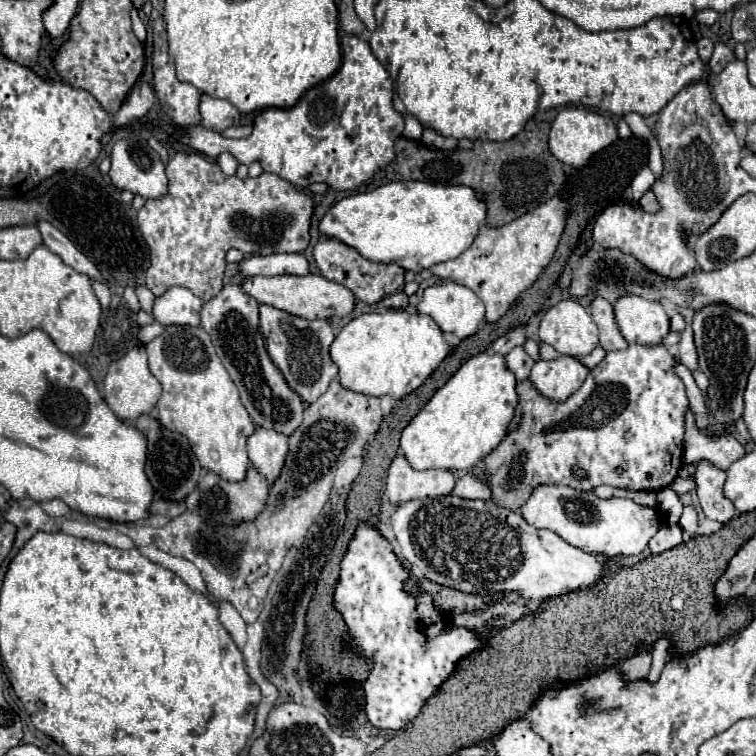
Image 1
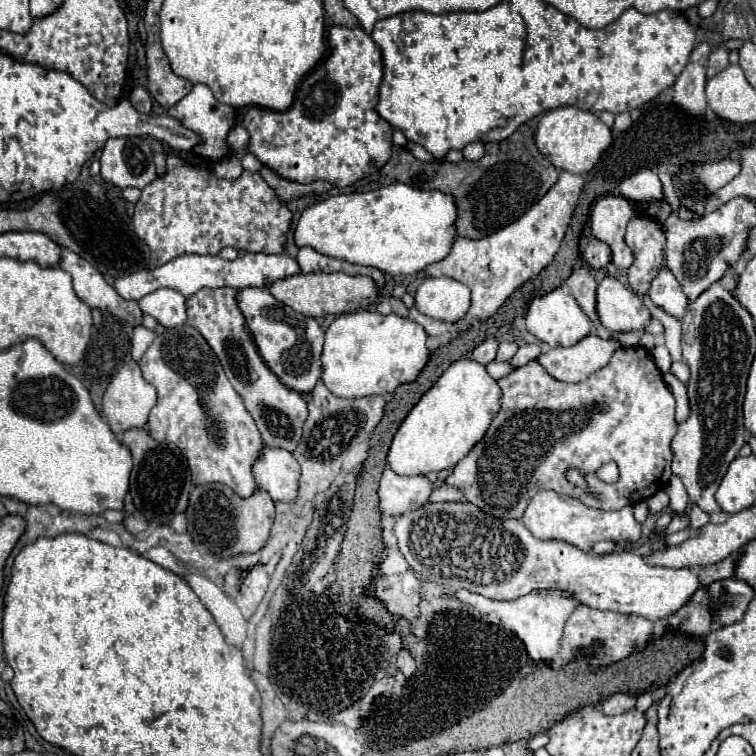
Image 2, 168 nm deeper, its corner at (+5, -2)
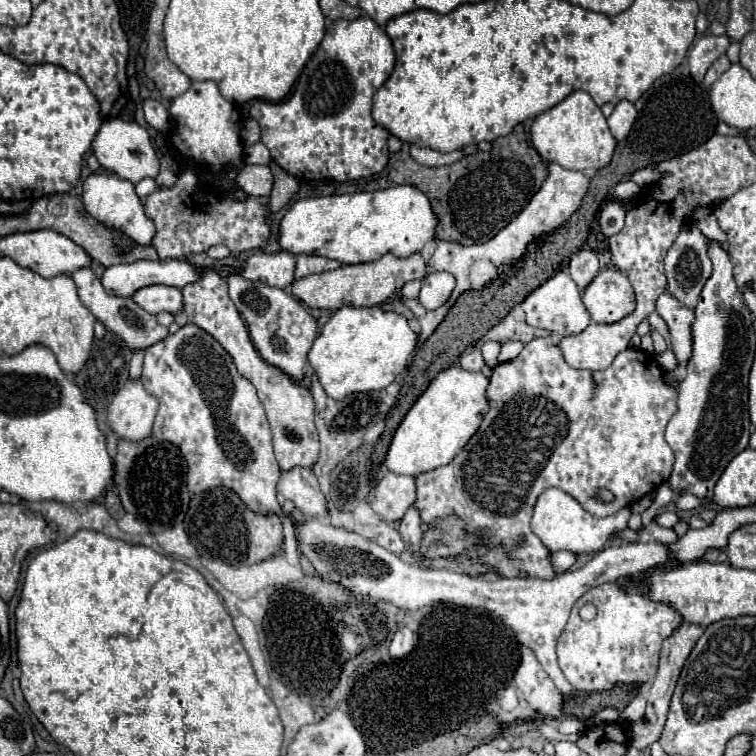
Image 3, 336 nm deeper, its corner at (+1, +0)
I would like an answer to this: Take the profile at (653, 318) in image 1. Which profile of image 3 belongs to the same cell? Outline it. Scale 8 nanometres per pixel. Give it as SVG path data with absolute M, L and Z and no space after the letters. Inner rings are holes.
M603 269L581 293L591 321L615 323L635 309L635 293L629 279L617 269Z

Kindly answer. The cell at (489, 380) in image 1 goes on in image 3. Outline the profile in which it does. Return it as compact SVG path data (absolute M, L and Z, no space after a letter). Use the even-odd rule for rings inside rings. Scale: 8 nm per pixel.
M461 367L445 369L441 377L435 377L425 393L415 401L409 413L397 427L383 465L399 475L419 475L447 465L473 437L481 425L481 417L489 409L485 401L485 385L489 379L483 373L469 373Z

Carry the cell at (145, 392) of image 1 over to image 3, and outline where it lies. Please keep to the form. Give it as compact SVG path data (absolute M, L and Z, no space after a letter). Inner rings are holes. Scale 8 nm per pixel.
M129 379L109 407L109 427L119 439L137 443L151 435L157 407L157 399L145 391L143 383Z

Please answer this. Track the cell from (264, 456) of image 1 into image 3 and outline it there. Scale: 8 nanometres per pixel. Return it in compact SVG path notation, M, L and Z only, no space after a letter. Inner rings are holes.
M295 467L283 471L277 483L277 491L295 503L305 517L327 517L327 499L319 489L317 477L311 469Z

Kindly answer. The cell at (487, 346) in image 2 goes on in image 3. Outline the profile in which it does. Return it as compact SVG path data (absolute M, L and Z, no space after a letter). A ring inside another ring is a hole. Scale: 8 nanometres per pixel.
M473 347L473 349L469 349L469 351L465 351L465 353L461 355L459 365L461 365L463 369L467 369L467 371L481 371L481 367L483 367L485 363L483 363L481 351Z

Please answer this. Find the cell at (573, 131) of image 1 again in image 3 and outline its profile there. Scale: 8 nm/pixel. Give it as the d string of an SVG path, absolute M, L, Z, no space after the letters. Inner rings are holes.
M579 89L569 93L555 107L535 117L531 125L531 143L545 161L559 163L561 167L575 169L575 171L605 167L611 161L617 145L601 109L595 105L589 93Z

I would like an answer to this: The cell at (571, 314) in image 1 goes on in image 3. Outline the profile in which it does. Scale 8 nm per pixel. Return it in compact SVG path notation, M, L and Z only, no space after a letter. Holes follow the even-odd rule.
M565 271L555 273L541 287L531 291L521 301L521 309L525 311L525 319L531 327L547 329L547 331L559 333L563 337L569 335L569 333L581 333L581 329L585 329L591 323L591 317L589 317L585 305L581 305L581 291L575 285L575 281L571 279L571 275L565 273Z

